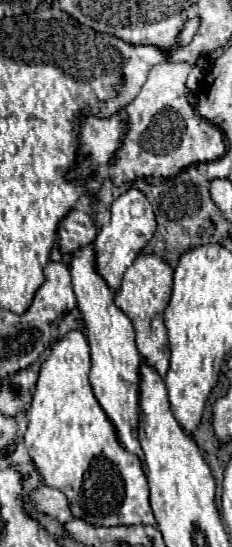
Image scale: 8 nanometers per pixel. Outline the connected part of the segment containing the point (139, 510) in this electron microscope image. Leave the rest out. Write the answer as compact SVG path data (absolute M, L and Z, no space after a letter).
M69 331L63 339L55 341L41 363L37 389L29 409L29 425L23 435L29 457L39 469L43 483L65 493L73 517L87 521L97 527L115 527L115 525L155 525L155 517L149 505L149 487L143 473L141 461L125 451L115 435L113 425L109 423L105 411L97 403L87 373L91 367L89 345L81 331Z

